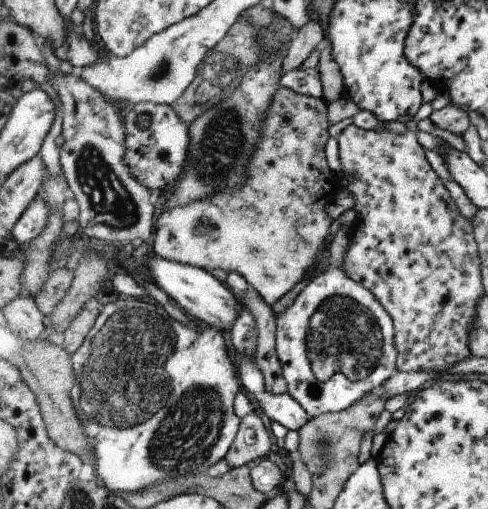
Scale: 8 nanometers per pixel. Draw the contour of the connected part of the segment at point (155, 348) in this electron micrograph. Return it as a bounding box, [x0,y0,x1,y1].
[73,297,244,492]

